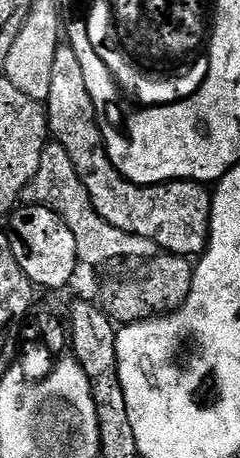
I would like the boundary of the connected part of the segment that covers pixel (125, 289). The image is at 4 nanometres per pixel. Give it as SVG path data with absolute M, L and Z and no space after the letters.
M160 252L153 258L140 261L139 266L132 274L127 274L124 278L107 278L103 282L103 287L99 290L98 305L102 306L105 313L111 317L112 322L120 327L131 326L134 322L144 322L146 318L158 318L160 314L169 314L176 310L189 296L189 288L193 288L193 276L195 267L192 259L182 258L180 254L169 254Z

